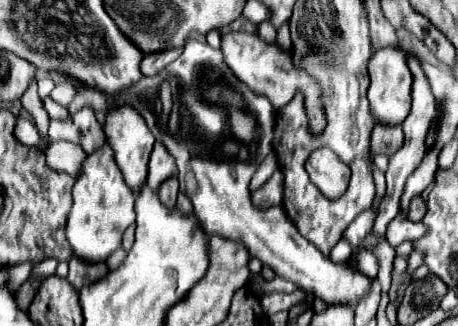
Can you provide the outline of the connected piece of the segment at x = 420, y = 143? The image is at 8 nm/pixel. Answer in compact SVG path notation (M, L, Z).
M409 54L409 56L407 56L407 64L409 64L409 70L411 70L411 74L413 74L413 92L411 92L411 96L413 96L413 106L411 106L409 116L407 116L405 122L403 122L405 144L403 144L403 148L397 152L397 156L391 156L391 158L389 158L389 170L387 170L387 174L385 174L385 176L387 176L387 194L385 194L381 206L379 206L379 214L377 214L377 218L375 218L373 234L367 236L367 238L363 240L363 244L359 244L359 248L363 248L363 250L371 248L371 246L377 242L379 236L385 236L387 224L391 222L391 218L393 218L393 216L397 214L397 210L399 210L399 196L401 196L401 192L403 192L403 184L405 184L407 176L415 170L415 166L419 164L419 160L423 158L423 152L425 152L425 148L427 148L427 134L429 134L431 122L433 122L433 118L435 118L435 98L433 98L433 92L431 92L429 78L425 76L423 68L419 68L421 64L417 62L415 54Z

